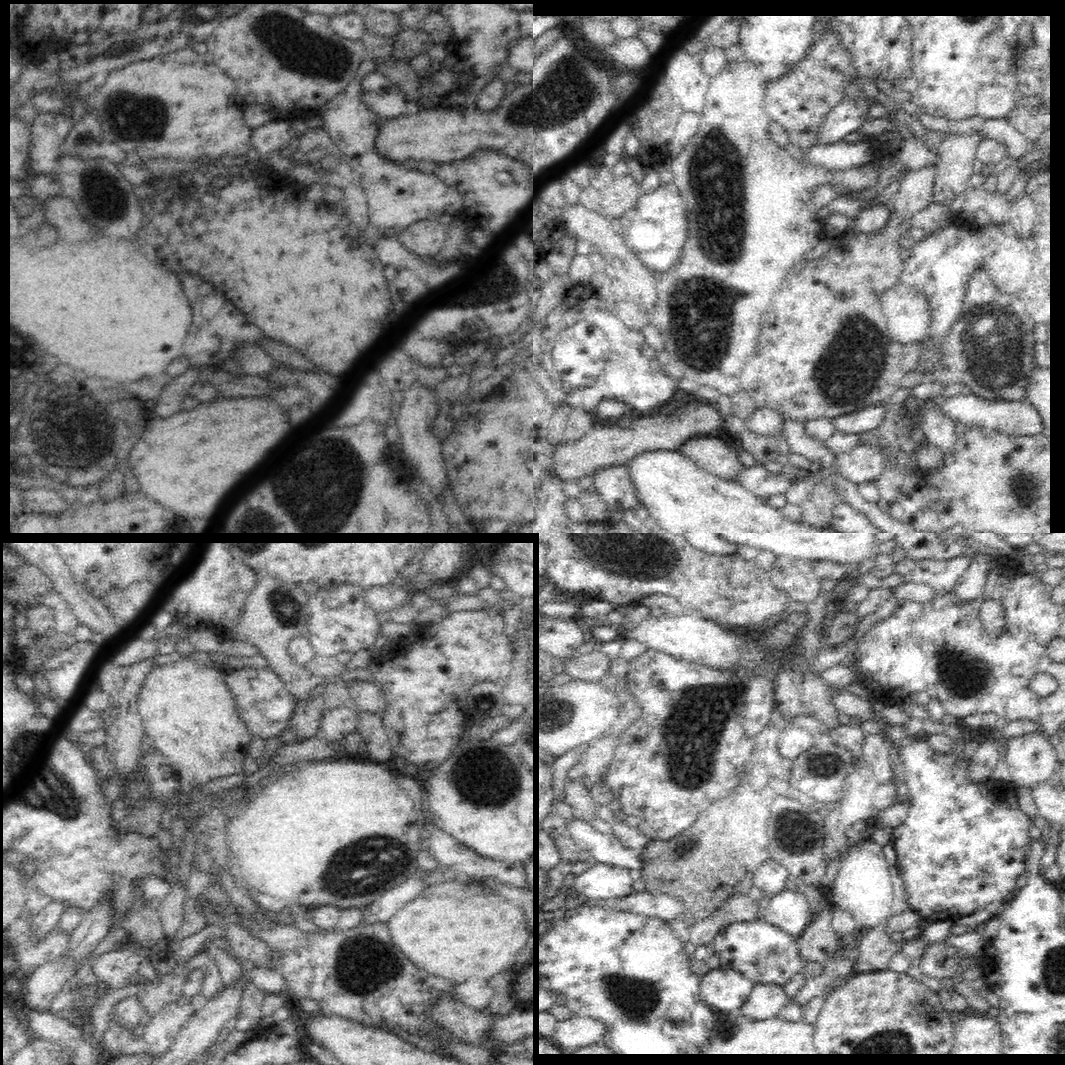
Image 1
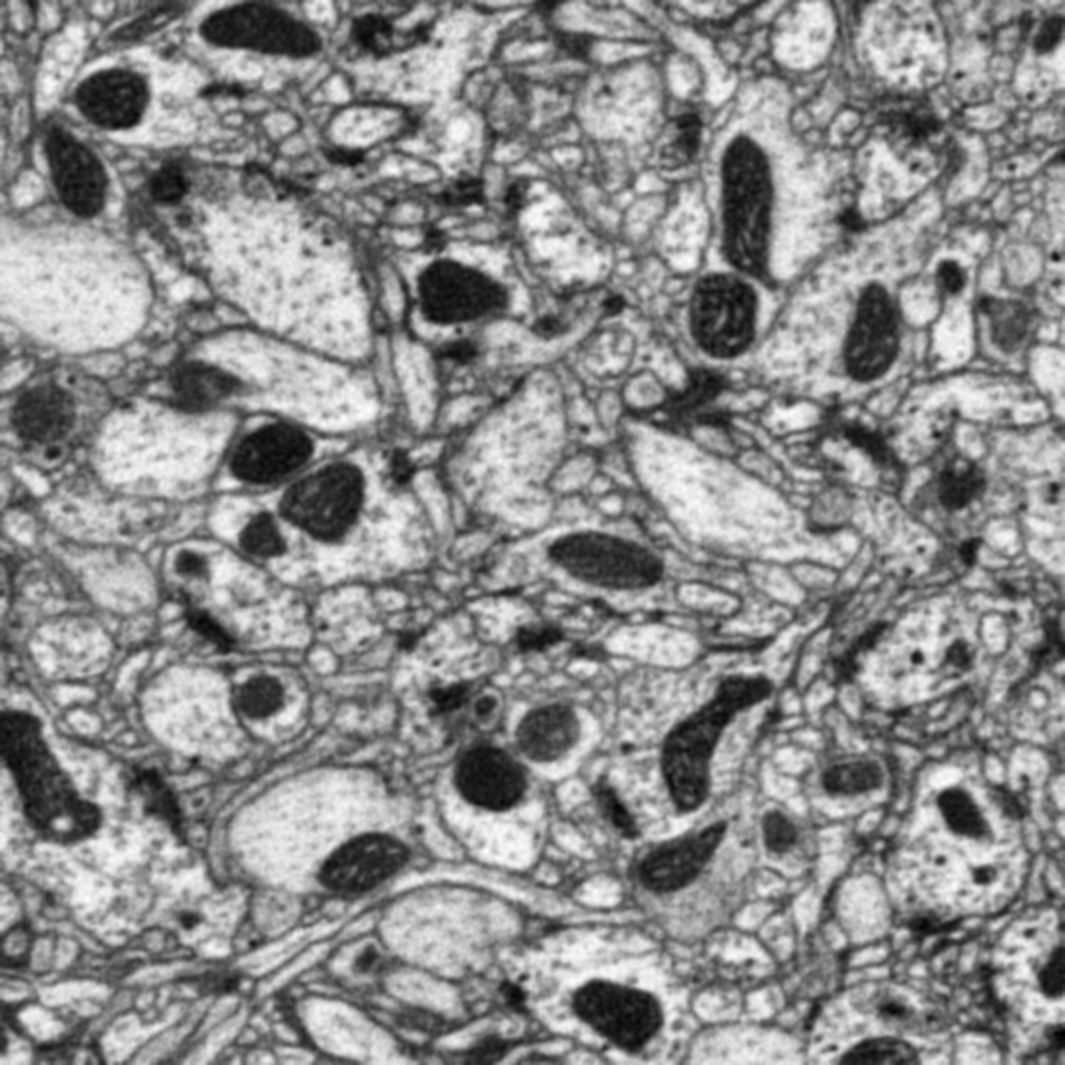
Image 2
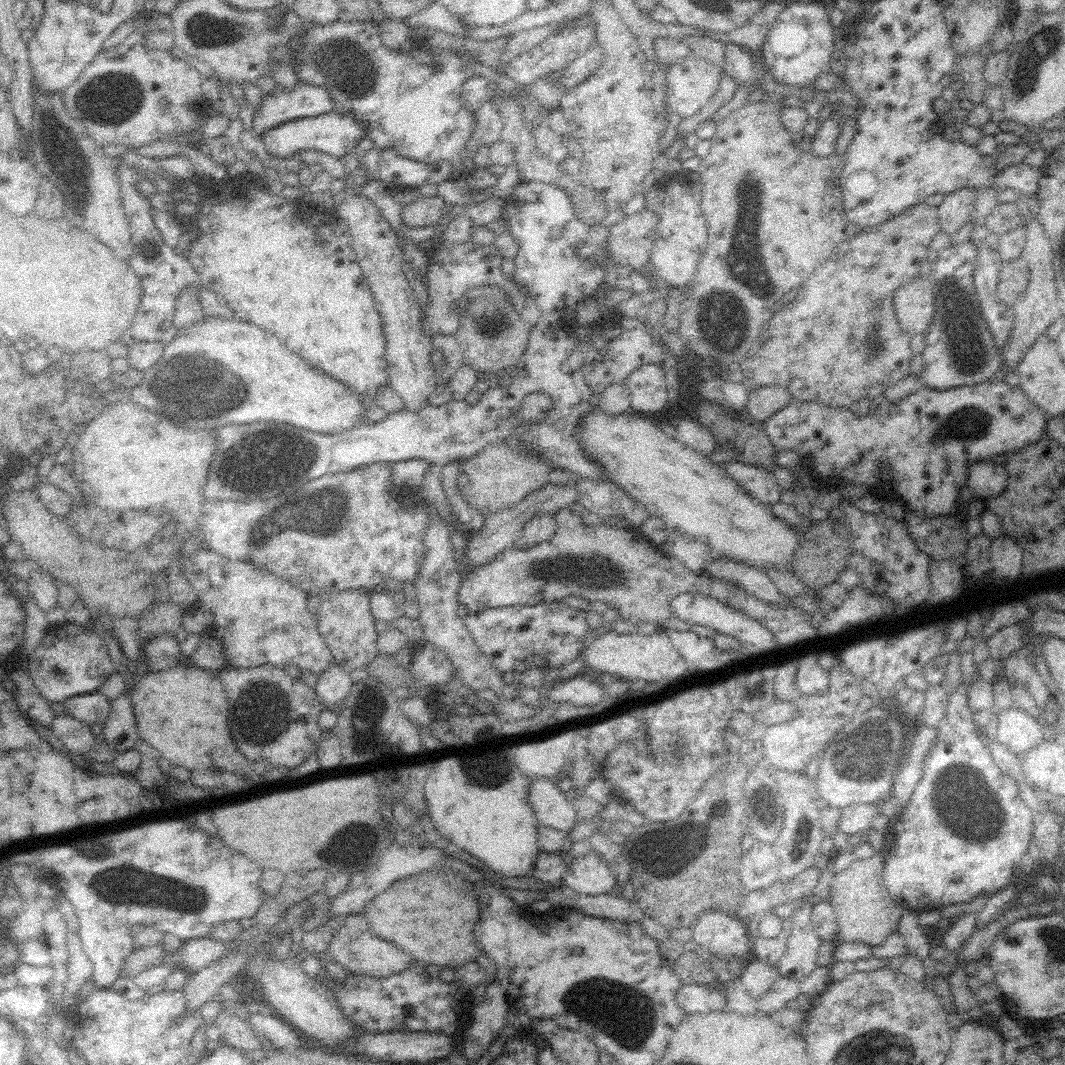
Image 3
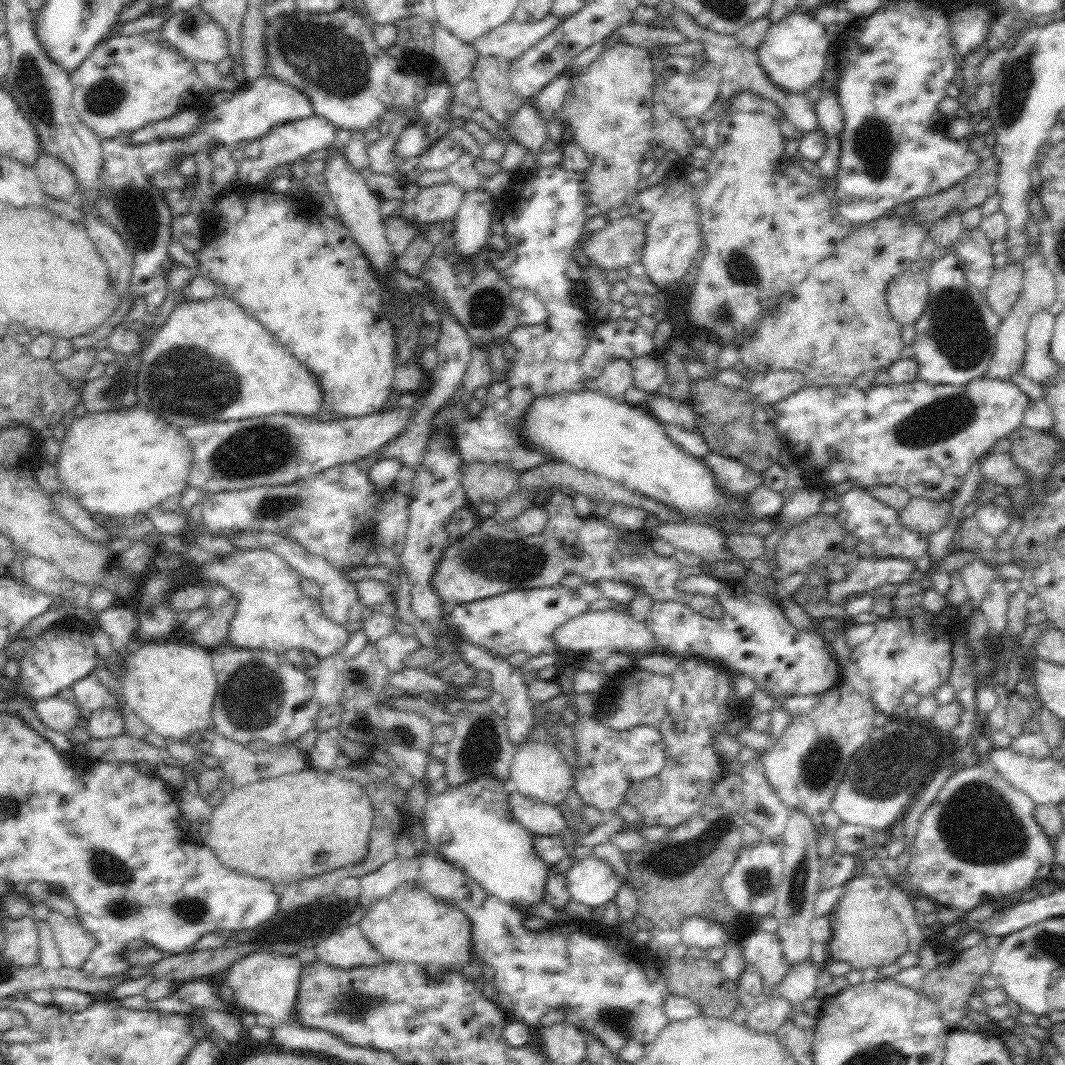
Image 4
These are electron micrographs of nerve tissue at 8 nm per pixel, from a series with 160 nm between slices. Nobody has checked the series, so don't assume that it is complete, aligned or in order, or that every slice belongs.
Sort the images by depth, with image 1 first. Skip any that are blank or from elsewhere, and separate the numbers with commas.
1, 2, 3, 4

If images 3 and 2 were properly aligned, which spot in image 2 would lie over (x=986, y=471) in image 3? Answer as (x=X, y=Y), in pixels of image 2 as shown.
(x=981, y=452)

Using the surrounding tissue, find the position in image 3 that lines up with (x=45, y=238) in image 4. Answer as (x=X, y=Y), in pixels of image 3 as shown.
(x=46, y=242)

